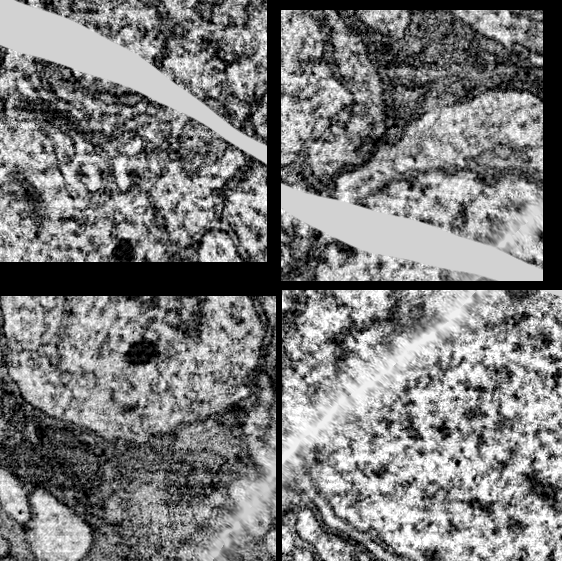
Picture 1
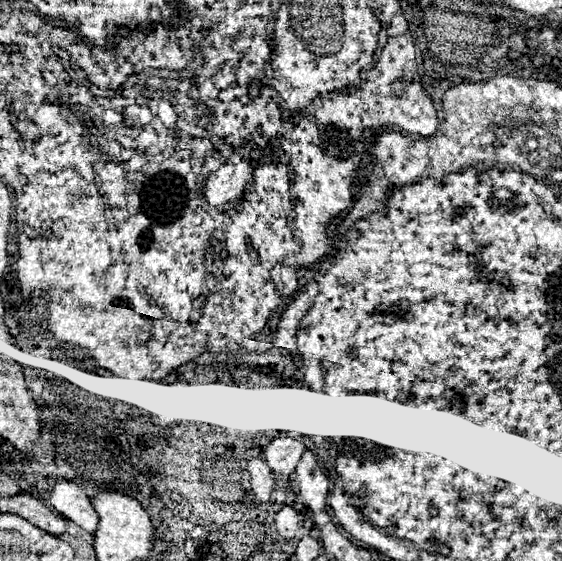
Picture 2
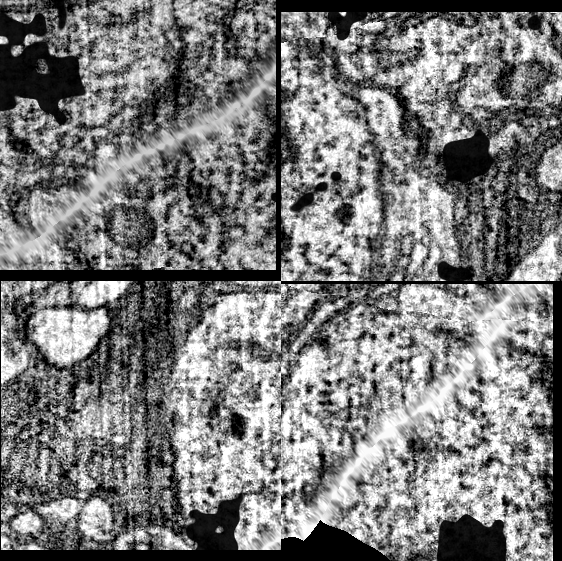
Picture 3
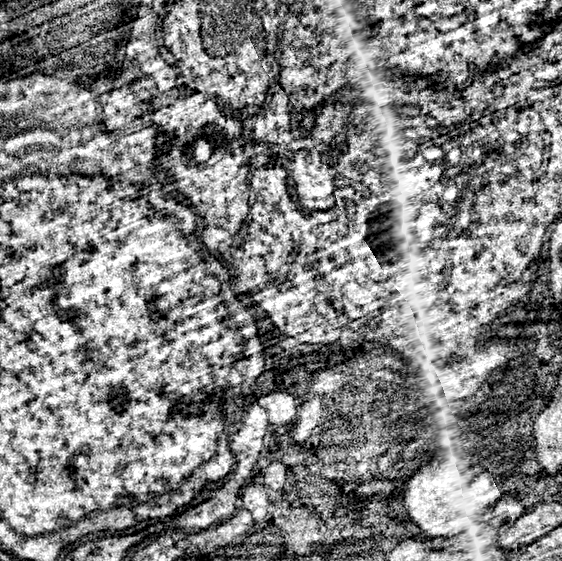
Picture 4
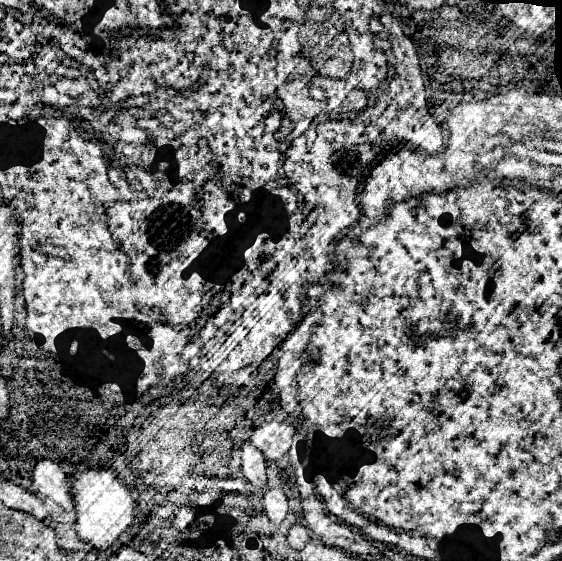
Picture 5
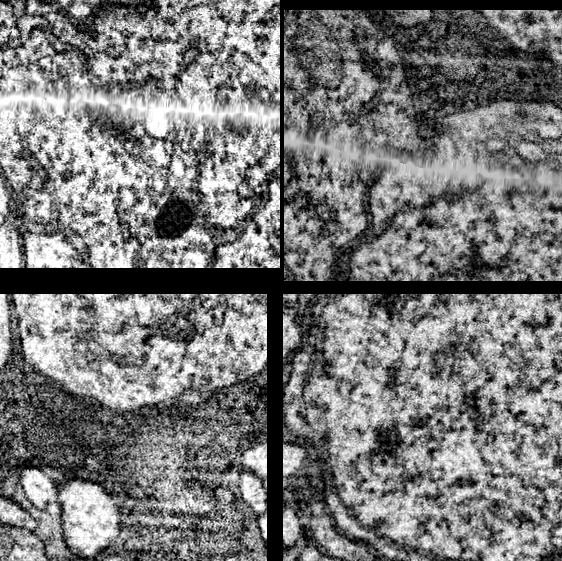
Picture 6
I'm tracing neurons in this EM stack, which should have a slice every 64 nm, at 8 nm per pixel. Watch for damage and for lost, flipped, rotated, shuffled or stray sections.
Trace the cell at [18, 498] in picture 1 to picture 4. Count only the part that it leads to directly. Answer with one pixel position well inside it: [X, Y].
[485, 489]

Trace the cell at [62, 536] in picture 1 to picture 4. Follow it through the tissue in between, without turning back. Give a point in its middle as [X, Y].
[432, 494]

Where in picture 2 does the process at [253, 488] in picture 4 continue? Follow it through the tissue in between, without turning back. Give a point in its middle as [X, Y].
[308, 547]

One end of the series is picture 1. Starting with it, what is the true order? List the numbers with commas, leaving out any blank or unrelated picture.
1, 3, 6, 5, 2, 4

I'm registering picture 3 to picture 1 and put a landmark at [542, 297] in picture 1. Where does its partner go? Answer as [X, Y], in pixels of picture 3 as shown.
[536, 537]

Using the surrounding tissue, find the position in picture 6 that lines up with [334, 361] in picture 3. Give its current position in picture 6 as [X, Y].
[391, 509]

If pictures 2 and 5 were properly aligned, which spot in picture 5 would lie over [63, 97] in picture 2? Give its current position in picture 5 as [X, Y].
[74, 113]

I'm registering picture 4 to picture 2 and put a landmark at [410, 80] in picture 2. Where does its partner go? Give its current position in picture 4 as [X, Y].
[133, 80]

